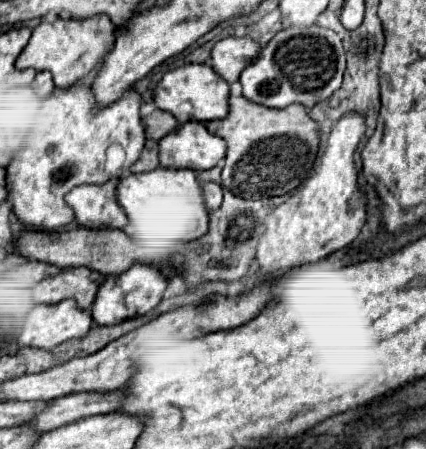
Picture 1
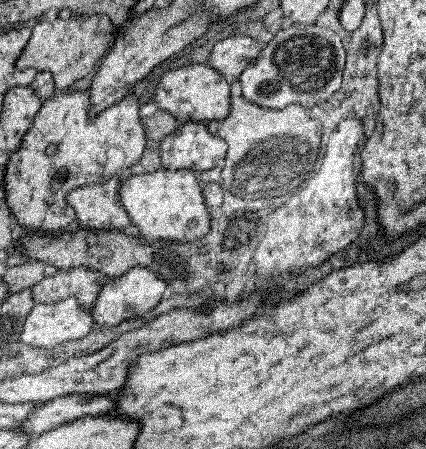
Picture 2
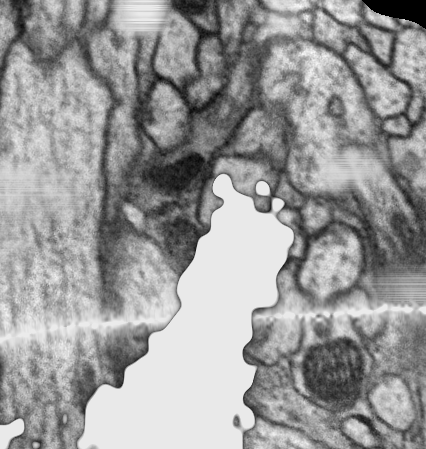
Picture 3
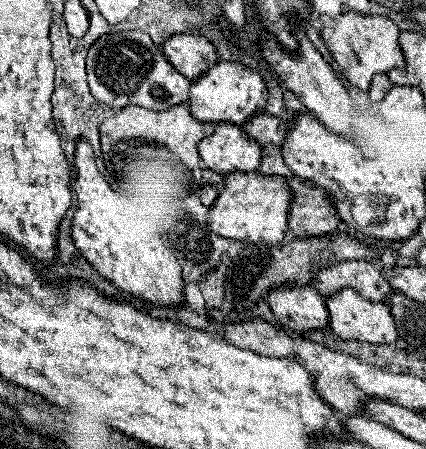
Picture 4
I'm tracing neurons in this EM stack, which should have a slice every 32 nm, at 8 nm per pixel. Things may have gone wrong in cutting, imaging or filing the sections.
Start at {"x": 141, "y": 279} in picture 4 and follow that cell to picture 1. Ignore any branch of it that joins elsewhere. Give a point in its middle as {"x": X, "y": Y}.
{"x": 330, "y": 210}

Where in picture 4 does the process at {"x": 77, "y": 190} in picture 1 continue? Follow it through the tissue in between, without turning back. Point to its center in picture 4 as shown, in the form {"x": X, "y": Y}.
{"x": 311, "y": 213}

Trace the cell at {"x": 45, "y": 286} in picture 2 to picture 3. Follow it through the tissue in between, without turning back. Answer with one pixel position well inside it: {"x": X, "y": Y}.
{"x": 213, "y": 66}

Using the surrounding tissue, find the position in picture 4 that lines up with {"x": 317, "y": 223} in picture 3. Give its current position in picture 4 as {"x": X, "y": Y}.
{"x": 258, "y": 122}

